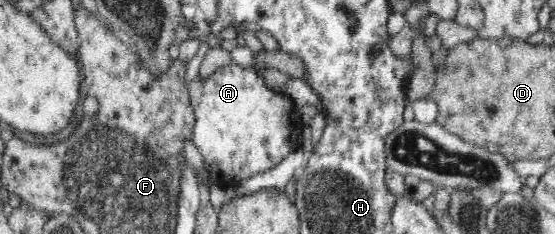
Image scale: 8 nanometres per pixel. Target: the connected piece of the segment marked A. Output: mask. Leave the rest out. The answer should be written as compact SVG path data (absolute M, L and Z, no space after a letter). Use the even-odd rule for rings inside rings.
M234 62L219 67L203 81L202 95L195 109L192 141L202 154L205 167L212 167L224 175L236 175L236 179L250 179L260 171L272 169L299 146L302 138L302 118L292 98L284 91L270 88L266 73L257 67L244 68Z

